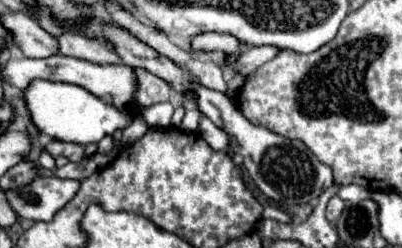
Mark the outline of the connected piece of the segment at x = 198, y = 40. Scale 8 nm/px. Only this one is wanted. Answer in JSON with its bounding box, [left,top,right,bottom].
[191,32,243,54]

